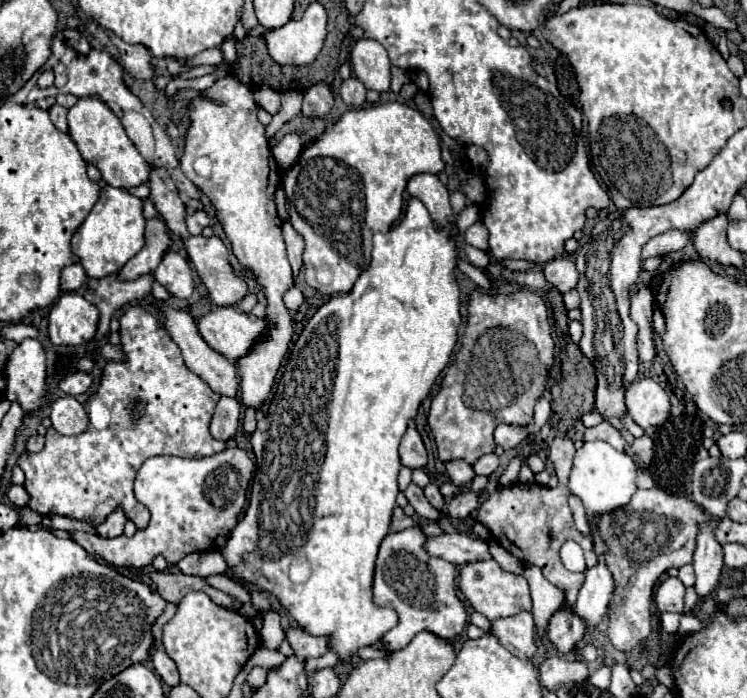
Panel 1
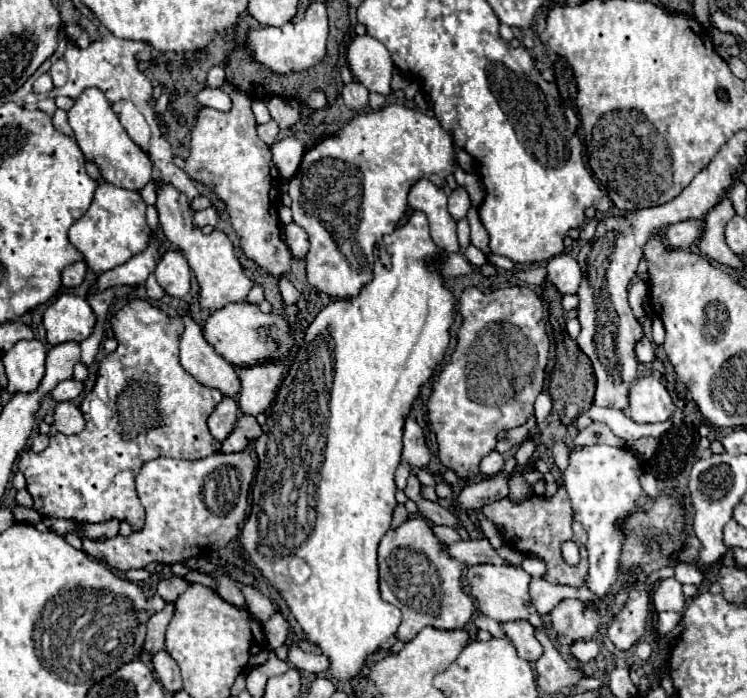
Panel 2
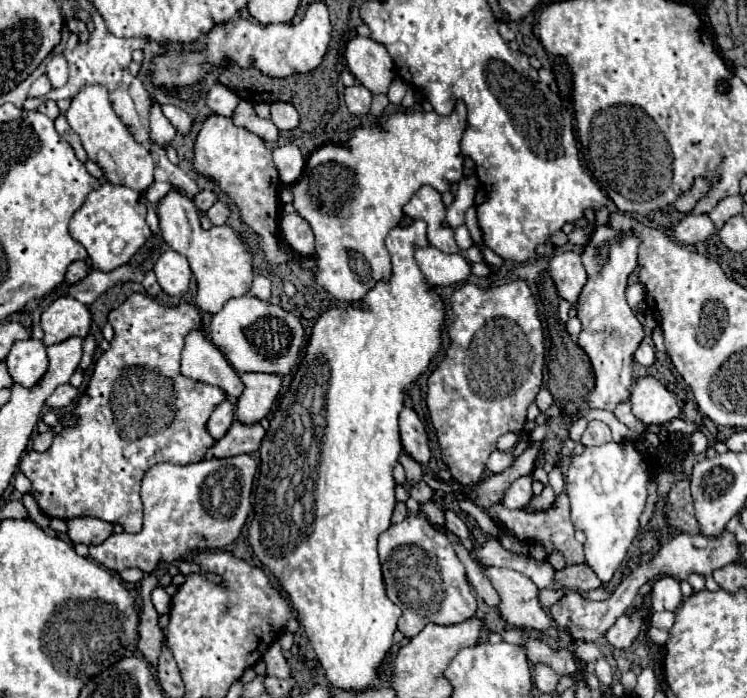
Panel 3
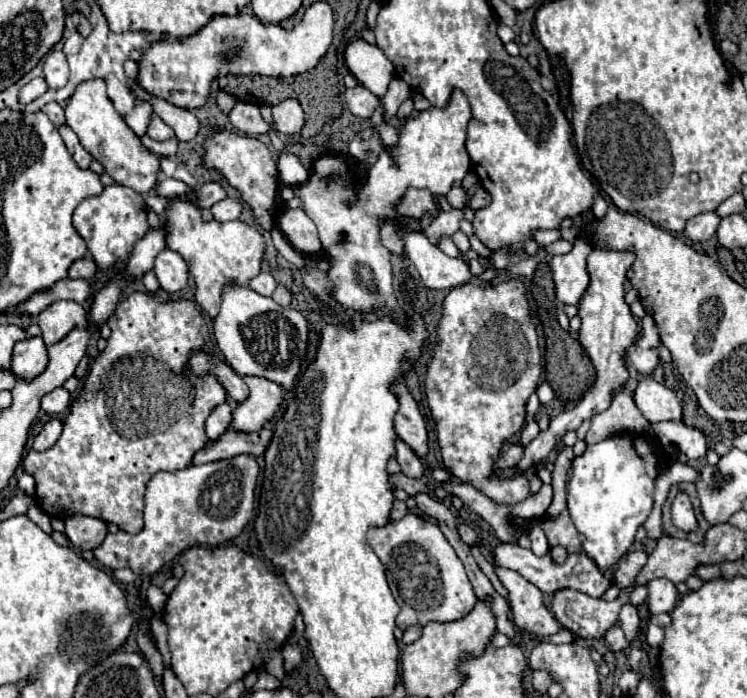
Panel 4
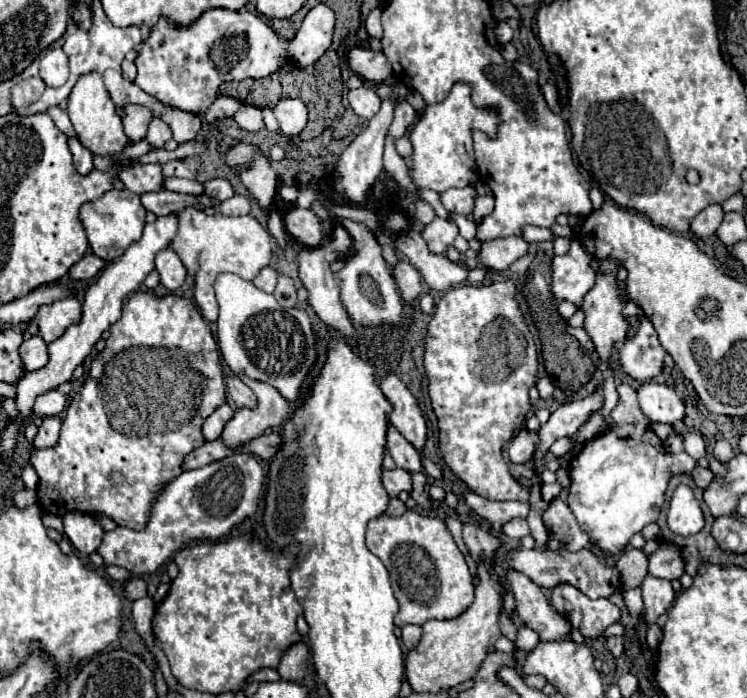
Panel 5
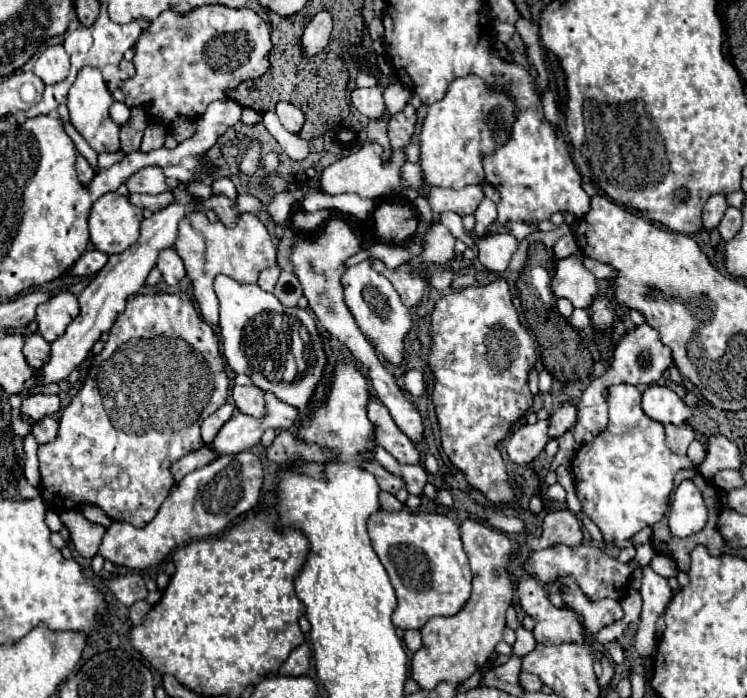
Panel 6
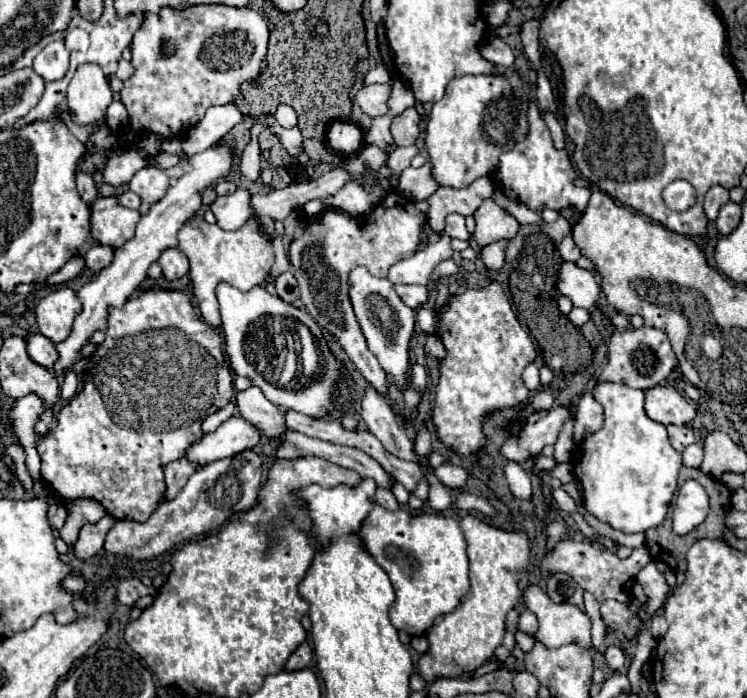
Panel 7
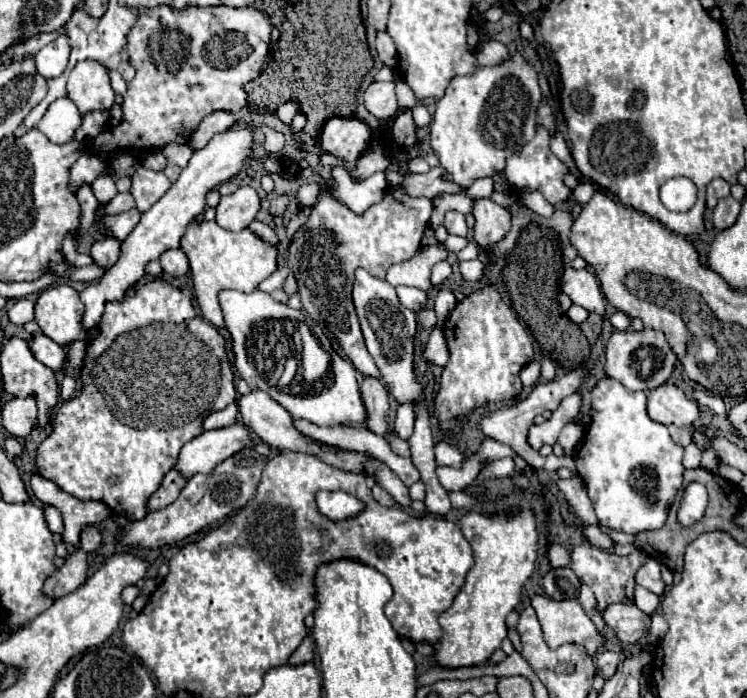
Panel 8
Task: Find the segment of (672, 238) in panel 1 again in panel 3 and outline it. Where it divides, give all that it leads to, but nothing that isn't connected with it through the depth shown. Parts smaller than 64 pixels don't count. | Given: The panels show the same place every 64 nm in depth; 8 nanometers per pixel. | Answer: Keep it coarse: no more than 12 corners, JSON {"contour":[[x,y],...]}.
{"contour":[[708,214],[686,216],[672,232],[684,244],[698,244],[714,234]]}

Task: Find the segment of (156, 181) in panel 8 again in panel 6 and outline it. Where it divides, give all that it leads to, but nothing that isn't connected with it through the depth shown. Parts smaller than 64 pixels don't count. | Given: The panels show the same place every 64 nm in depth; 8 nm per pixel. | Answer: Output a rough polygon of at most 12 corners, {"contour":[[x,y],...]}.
{"contour":[[146,166],[126,182],[128,192],[170,190],[162,168]]}

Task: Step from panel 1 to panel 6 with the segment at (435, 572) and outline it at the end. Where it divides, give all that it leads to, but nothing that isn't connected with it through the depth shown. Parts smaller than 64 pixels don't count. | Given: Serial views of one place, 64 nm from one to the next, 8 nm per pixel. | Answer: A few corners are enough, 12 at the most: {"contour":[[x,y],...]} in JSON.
{"contour":[[378,510],[368,536],[396,590],[420,630],[468,602],[460,524]]}

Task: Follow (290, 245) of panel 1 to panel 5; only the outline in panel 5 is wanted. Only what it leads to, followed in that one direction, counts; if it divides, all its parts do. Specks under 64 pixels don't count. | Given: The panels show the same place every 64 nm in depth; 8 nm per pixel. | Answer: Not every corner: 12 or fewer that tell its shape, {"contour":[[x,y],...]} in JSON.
{"contour":[[292,208],[286,230],[304,246],[324,240],[322,224],[312,210]]}

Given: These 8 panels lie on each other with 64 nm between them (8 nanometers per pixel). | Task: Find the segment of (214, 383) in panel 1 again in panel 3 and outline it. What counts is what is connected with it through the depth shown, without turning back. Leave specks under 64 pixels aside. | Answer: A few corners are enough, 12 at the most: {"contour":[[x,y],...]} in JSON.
{"contour":[[198,330],[186,338],[180,372],[244,392],[240,374]]}

